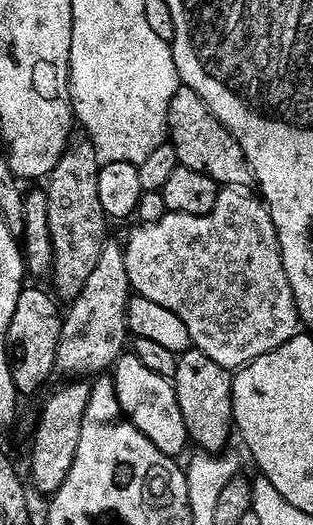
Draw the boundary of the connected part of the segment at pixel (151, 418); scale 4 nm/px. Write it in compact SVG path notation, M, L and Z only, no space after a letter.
M132 351L121 353L120 357L111 366L111 376L115 383L115 395L119 399L119 407L127 420L159 451L163 451L168 457L180 458L185 445L190 444L189 432L183 423L183 411L179 411L179 399L177 392L173 390L173 382L163 375L155 375L155 371L149 370Z

